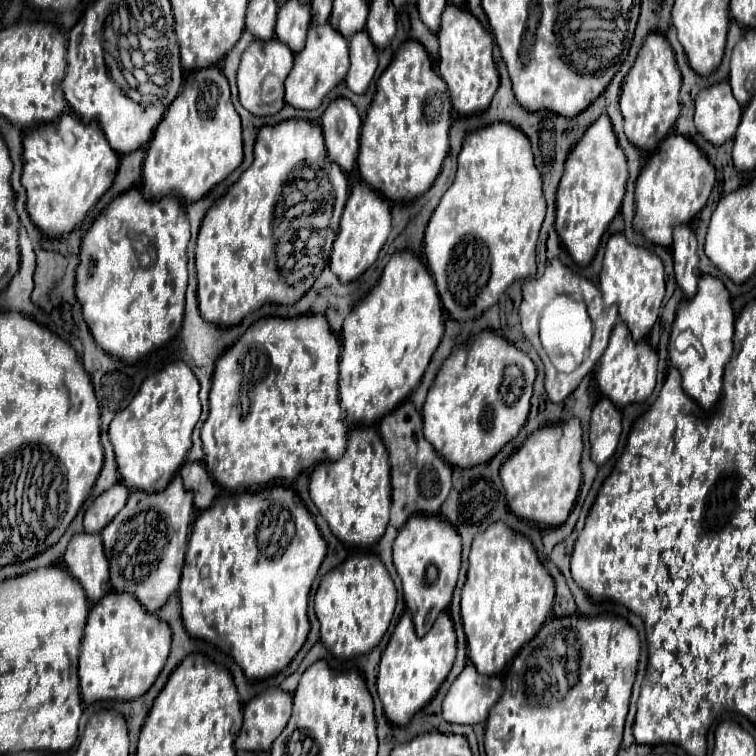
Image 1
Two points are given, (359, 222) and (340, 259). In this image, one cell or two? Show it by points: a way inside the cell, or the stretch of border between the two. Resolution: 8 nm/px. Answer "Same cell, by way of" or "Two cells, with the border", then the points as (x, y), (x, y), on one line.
Same cell, by way of (358, 243)

